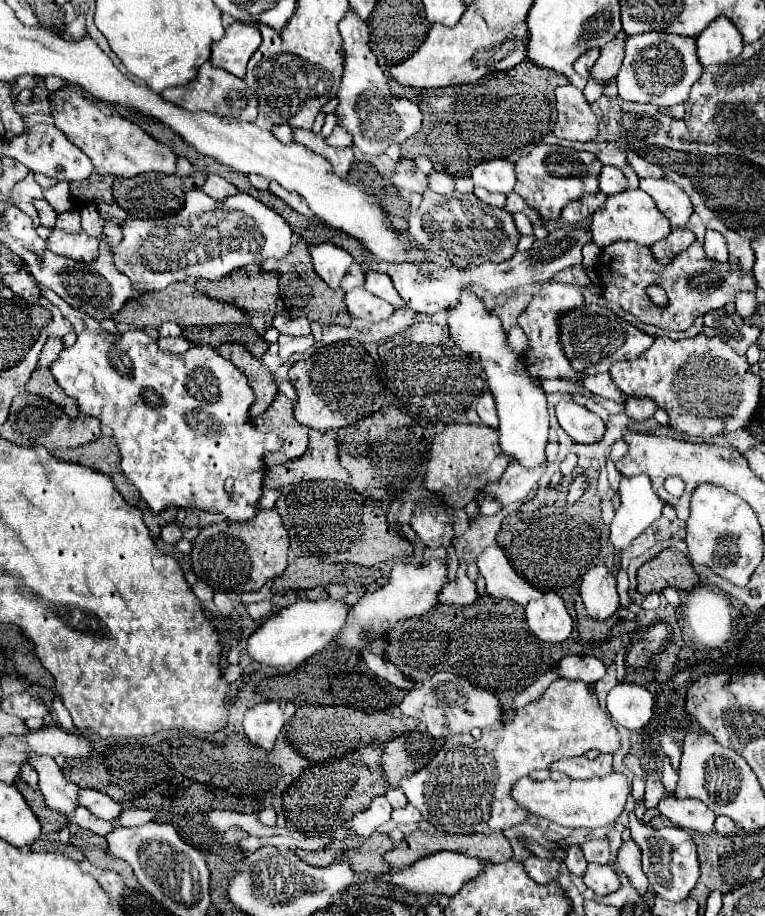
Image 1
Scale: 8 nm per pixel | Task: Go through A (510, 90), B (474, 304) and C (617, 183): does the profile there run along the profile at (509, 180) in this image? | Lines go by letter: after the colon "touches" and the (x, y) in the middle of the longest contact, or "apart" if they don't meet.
A: touches (486, 160)
B: apart
C: apart

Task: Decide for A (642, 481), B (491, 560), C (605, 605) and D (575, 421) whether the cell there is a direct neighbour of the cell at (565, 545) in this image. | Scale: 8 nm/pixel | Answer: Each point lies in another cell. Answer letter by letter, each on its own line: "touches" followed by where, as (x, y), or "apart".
A: touches (610, 540)
B: touches (504, 555)
C: touches (586, 572)
D: apart

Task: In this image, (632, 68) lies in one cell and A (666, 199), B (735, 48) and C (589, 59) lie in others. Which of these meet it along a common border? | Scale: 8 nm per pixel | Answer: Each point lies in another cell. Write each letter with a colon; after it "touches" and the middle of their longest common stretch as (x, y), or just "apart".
A: apart
B: touches (696, 54)
C: apart

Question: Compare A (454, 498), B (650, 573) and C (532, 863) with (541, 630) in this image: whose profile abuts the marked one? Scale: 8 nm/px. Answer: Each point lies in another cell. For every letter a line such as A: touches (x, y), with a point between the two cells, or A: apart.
A: apart
B: apart
C: apart

